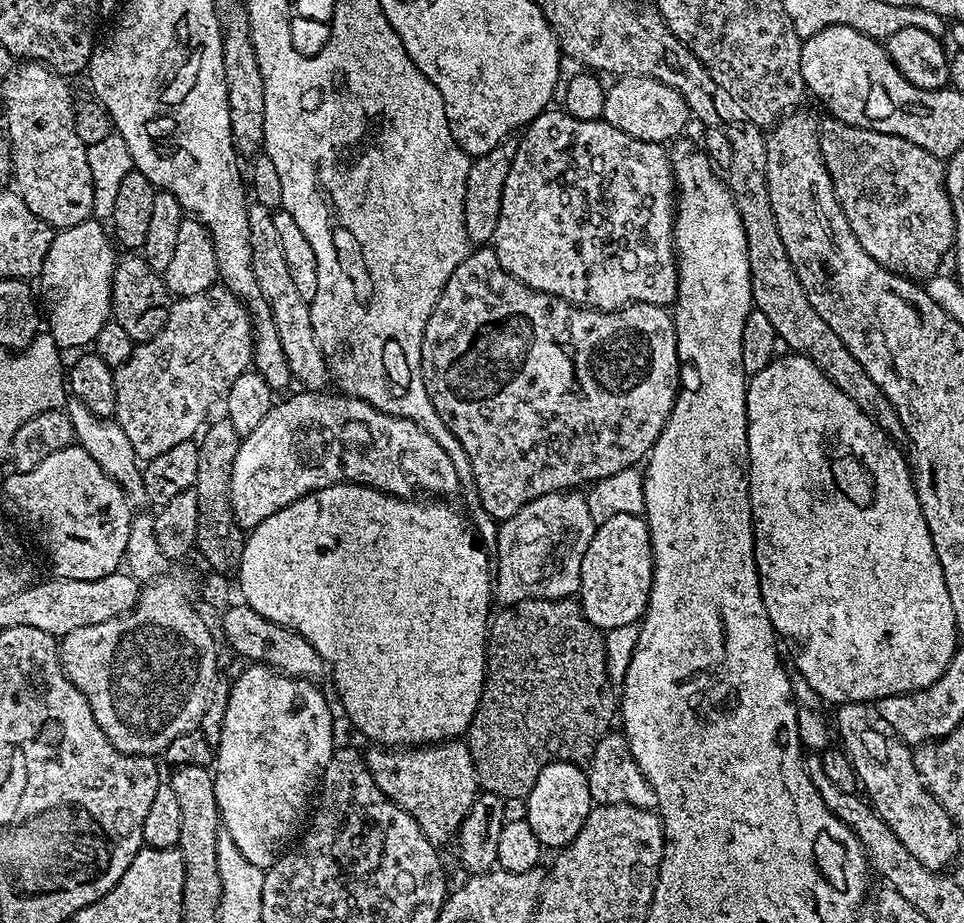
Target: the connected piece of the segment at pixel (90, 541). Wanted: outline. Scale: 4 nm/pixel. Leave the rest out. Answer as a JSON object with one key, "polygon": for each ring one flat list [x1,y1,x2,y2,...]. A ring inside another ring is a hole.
{"polygon":[[82,447,50,454,29,472,13,471,4,480,4,496,20,511,20,520,40,539,61,580,93,580,117,571,124,560,133,505]]}

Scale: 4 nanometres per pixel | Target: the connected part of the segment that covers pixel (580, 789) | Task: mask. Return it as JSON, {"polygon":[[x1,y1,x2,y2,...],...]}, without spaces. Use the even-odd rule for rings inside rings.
{"polygon":[[554,761,538,774,530,794,527,822,530,830,534,830,534,838,538,838,541,849,559,850,566,847,586,826,586,818,593,810,592,795,588,785,588,773,581,765]]}

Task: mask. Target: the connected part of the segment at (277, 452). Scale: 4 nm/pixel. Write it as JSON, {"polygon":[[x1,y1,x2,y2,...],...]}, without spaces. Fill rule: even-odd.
{"polygon":[[297,390,284,401,273,403,270,414,262,418,261,424,246,434,234,457,234,471,230,477,230,506,238,526,245,530,257,528,270,514,278,514,286,506,298,502,308,492,317,492,335,484,365,484,389,496,412,498,416,492,429,492,432,498,452,498,462,481,454,462,414,422,401,416,391,416,356,396,335,394,328,396,325,391,309,392]]}

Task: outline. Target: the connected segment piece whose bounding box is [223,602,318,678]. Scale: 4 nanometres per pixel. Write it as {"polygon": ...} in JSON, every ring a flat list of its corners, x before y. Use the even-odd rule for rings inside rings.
{"polygon":[[232,602,223,609,224,628,227,647,232,647,240,656,245,656,245,661,267,664,285,676,304,678,309,675,312,663,317,663,318,657,314,646,302,638,294,630,284,628,278,622,270,622,270,618,262,618,258,610,254,610,243,602]]}

